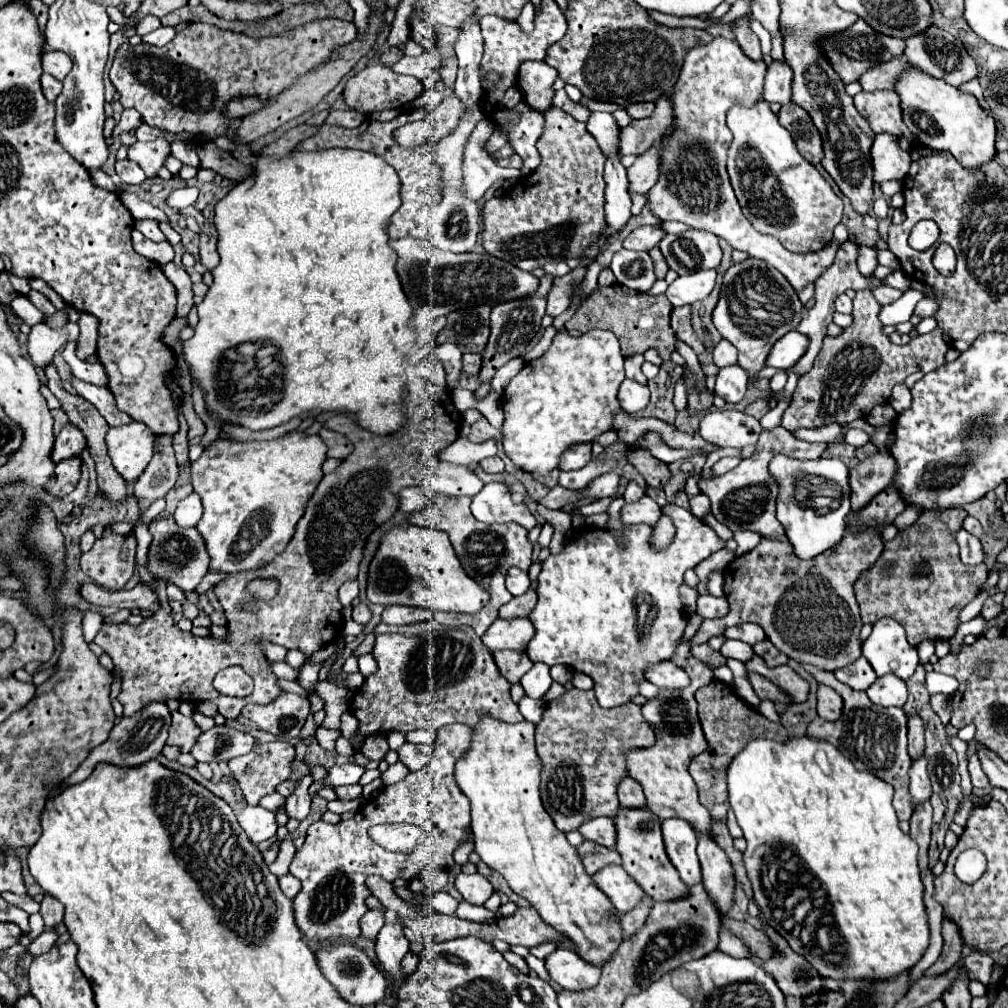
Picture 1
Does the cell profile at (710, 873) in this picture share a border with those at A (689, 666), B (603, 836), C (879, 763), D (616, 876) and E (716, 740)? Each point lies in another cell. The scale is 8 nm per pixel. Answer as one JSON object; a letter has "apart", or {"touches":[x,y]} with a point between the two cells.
{"A":{"touches":[703,831]},"B":"apart","C":"apart","D":"apart","E":{"touches":[726,855]}}

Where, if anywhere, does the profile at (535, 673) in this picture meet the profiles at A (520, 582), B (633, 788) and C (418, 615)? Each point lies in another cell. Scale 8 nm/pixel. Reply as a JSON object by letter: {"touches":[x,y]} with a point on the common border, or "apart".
{"A":"apart","B":"apart","C":"apart"}

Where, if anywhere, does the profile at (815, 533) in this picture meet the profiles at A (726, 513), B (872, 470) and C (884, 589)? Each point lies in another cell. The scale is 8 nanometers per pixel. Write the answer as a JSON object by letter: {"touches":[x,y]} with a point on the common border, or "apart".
{"A":{"touches":[778,482]},"B":{"touches":[850,489]},"C":"apart"}

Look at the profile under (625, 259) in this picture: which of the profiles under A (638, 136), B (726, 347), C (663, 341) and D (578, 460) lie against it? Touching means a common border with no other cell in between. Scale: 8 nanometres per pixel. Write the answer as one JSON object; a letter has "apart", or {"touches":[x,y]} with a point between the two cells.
{"A":"apart","B":"apart","C":{"touches":[630,288]},"D":"apart"}

